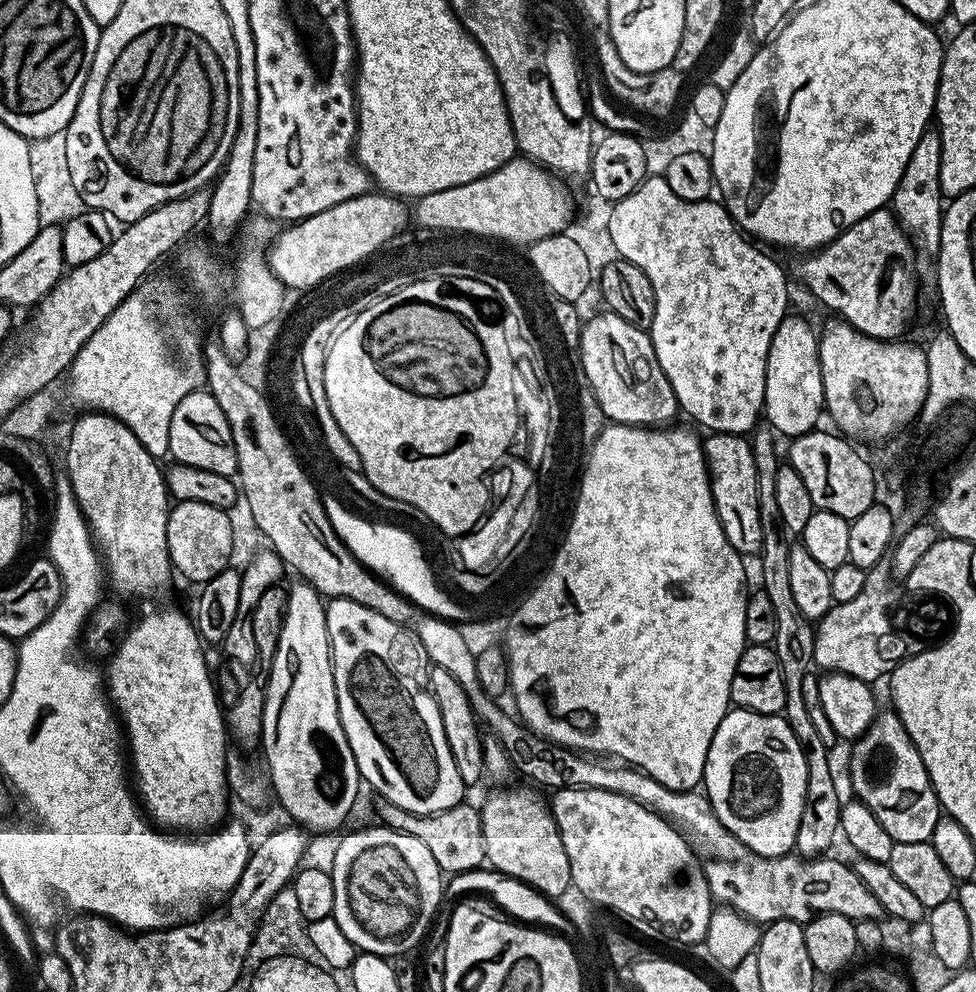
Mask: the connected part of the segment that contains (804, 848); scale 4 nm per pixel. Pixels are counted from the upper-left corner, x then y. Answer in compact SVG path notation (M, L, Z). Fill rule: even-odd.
M760 426L751 433L750 443L752 457L758 474L758 510L762 522L762 546L758 553L760 560L760 580L762 591L774 605L774 614L778 618L778 630L774 630L774 638L770 647L775 650L778 666L782 670L782 678L786 686L786 702L782 713L788 721L790 730L794 730L794 738L804 751L808 781L806 782L806 802L802 810L802 822L798 822L795 851L805 858L820 858L829 851L834 830L840 827L840 805L842 797L836 789L837 777L827 762L829 745L822 742L814 722L810 722L810 714L806 710L806 698L802 694L802 678L810 675L814 668L814 642L816 634L813 621L807 620L794 603L794 593L790 591L790 550L793 541L790 539L788 527L782 522L782 513L778 511L775 495L776 448L772 445L774 432L771 427Z

